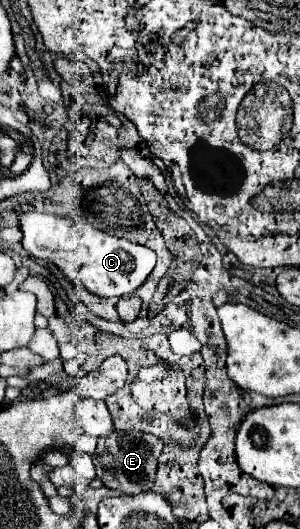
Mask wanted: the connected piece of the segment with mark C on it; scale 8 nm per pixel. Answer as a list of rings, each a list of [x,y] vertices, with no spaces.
[[[26,212],[20,214],[20,230],[24,234],[22,244],[30,256],[56,264],[68,280],[82,284],[88,292],[102,298],[122,298],[136,292],[156,266],[156,252],[134,244],[126,238],[118,238],[96,230],[86,220],[70,220],[58,214]]]

